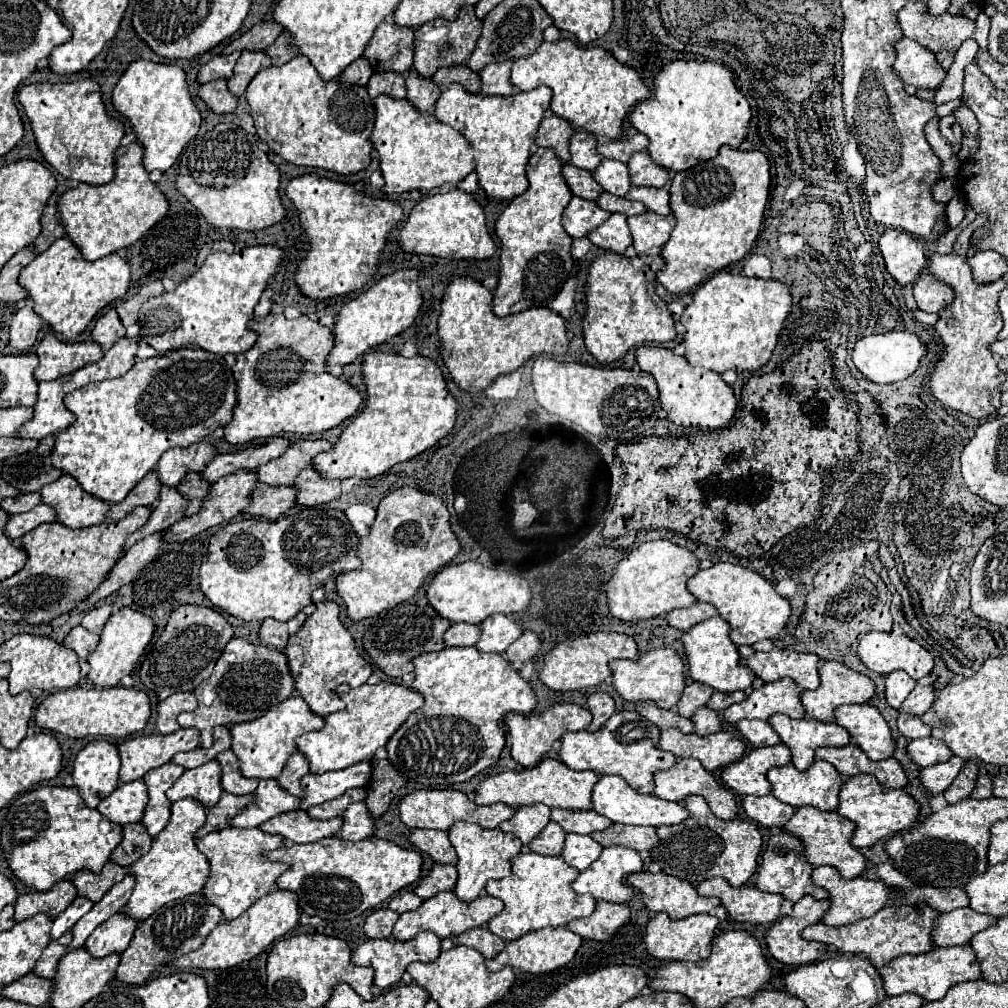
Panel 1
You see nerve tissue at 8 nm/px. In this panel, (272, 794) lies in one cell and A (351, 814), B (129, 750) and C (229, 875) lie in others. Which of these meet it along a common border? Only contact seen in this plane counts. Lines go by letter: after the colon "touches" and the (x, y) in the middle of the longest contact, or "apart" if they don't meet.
A: apart
B: apart
C: touches (244, 827)

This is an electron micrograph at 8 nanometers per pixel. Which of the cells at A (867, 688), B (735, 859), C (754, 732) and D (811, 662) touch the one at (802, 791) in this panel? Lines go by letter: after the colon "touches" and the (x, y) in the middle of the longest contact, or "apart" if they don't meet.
A: apart
B: apart
C: apart
D: apart

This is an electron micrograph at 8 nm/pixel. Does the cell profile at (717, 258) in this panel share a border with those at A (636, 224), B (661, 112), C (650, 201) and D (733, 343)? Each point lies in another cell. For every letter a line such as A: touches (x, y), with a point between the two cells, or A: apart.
A: touches (672, 229)
B: touches (707, 159)
C: touches (669, 199)
D: touches (709, 277)

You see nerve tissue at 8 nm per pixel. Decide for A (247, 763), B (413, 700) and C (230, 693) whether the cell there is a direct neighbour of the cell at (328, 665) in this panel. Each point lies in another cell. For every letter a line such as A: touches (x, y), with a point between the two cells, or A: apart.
A: touches (310, 706)
B: touches (341, 697)
C: touches (290, 669)

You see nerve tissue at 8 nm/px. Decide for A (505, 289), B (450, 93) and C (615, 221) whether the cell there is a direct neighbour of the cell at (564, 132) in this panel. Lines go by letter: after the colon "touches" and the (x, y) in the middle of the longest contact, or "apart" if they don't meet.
A: touches (555, 152)
B: touches (538, 126)
C: apart

